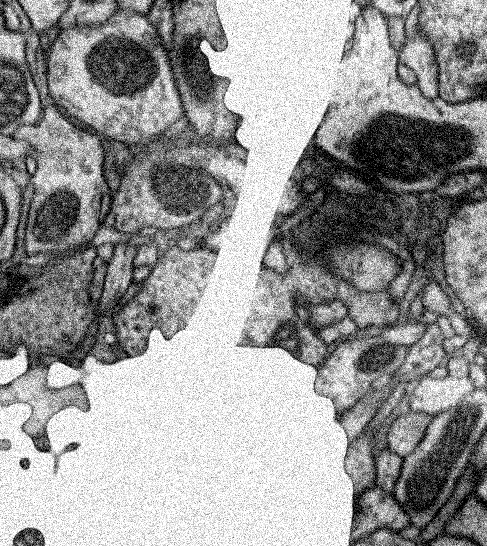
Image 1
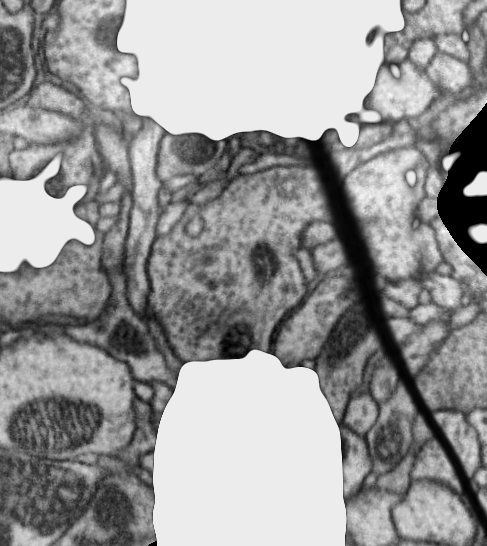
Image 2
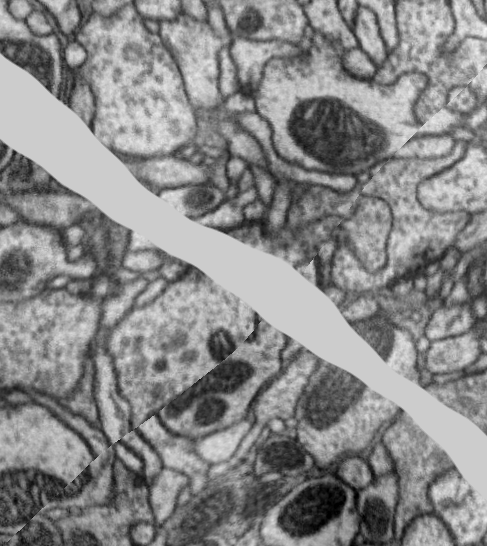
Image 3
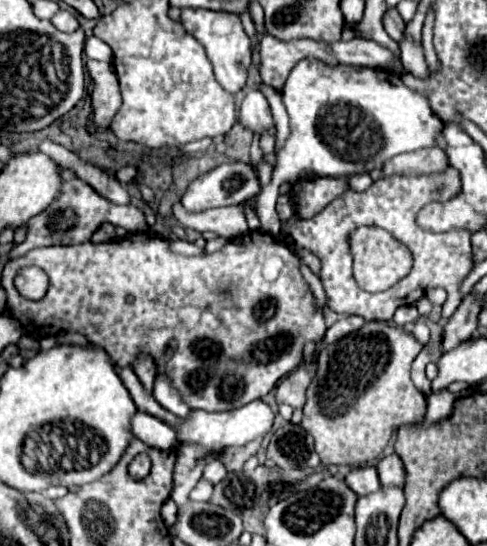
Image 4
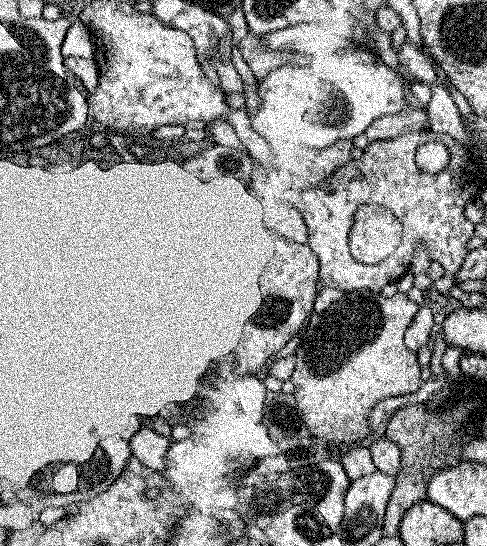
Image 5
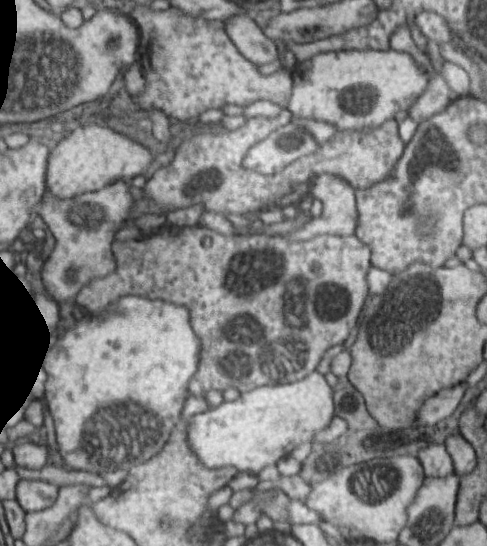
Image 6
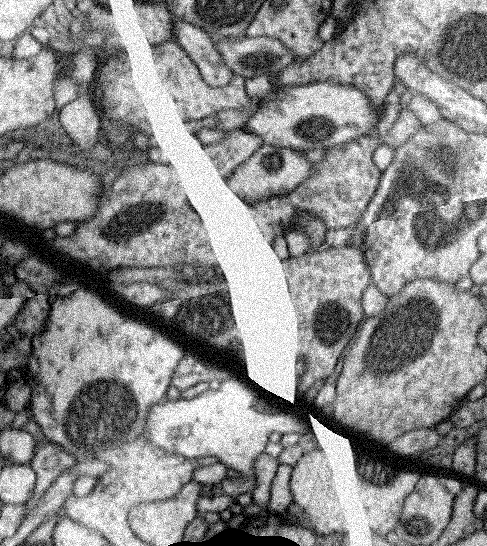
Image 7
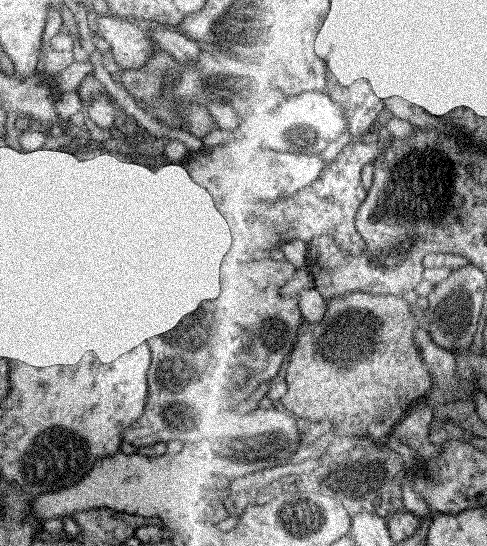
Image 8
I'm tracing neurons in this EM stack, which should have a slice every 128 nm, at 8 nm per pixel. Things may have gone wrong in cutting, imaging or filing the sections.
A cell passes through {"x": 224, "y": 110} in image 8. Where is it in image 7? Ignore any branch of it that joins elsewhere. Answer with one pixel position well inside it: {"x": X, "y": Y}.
{"x": 193, "y": 40}

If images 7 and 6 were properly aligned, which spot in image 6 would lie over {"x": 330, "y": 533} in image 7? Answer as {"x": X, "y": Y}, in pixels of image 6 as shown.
{"x": 347, "y": 545}

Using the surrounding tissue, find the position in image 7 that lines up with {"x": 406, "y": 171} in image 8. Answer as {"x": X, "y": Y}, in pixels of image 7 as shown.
{"x": 421, "y": 152}

